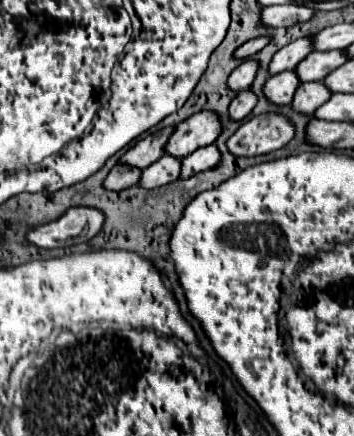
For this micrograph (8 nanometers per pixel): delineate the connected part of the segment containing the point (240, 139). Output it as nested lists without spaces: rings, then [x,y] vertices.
[[[267,112],[243,122],[241,128],[227,140],[227,148],[235,156],[269,154],[283,148],[295,136],[295,124],[281,114]]]

